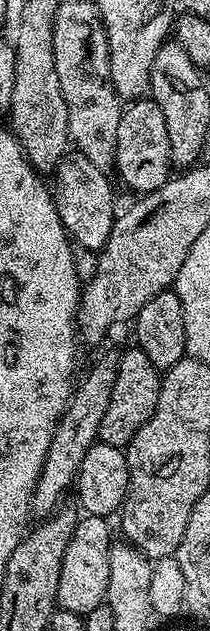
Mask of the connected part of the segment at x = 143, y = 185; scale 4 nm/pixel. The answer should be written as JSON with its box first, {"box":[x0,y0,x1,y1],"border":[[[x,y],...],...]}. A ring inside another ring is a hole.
{"box":[114,98,171,194],"border":[[[139,98],[123,107],[120,127],[116,129],[114,167],[116,176],[119,176],[134,194],[154,192],[171,179],[168,125],[164,120],[164,111],[160,110],[160,106],[151,98]]]}

